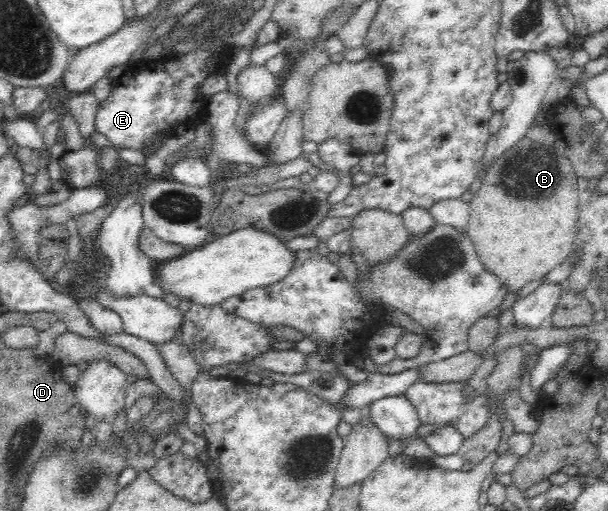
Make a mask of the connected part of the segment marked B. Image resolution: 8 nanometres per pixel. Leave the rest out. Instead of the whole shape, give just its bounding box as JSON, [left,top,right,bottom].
[466,136,582,294]

